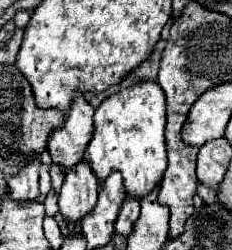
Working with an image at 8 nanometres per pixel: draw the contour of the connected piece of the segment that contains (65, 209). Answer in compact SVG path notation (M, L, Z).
M79 161L65 171L65 179L59 191L59 209L71 219L83 219L93 207L99 193L99 179L95 177L89 161Z

